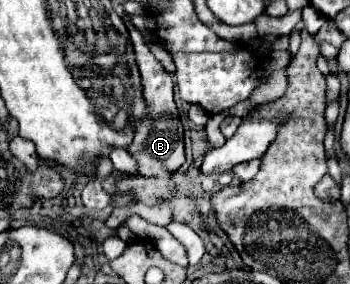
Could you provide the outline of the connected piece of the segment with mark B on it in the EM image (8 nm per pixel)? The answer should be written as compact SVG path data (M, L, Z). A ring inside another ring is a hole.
M126 23L126 25L130 29L130 39L132 39L134 53L136 53L136 63L138 63L140 77L142 77L146 117L142 117L140 125L134 125L134 141L130 143L130 149L128 149L128 153L138 163L138 171L130 179L120 179L116 183L116 187L120 191L134 189L138 193L138 201L142 201L144 205L156 205L156 201L164 201L164 199L174 197L174 191L172 191L174 183L170 181L170 177L186 161L184 129L182 129L178 109L174 103L174 93L172 93L174 79L172 79L172 75L166 73L164 67L156 61L156 57L148 49L148 45L142 41L142 33L136 27L132 27L130 23Z

